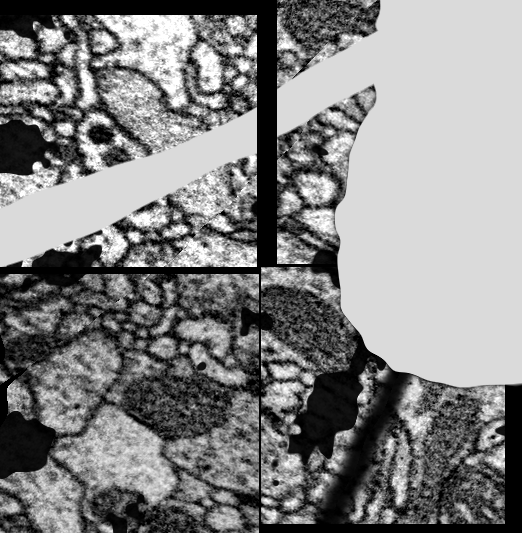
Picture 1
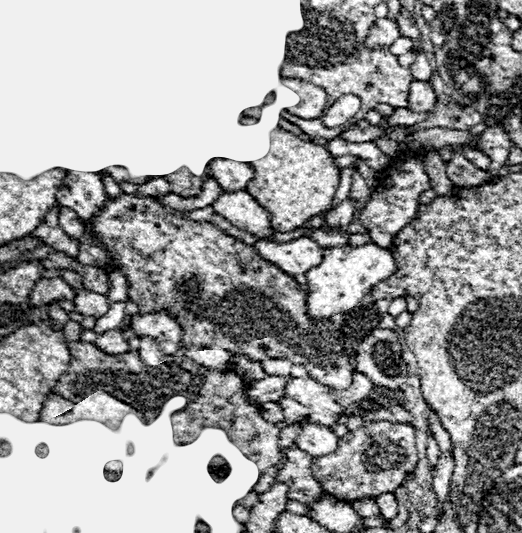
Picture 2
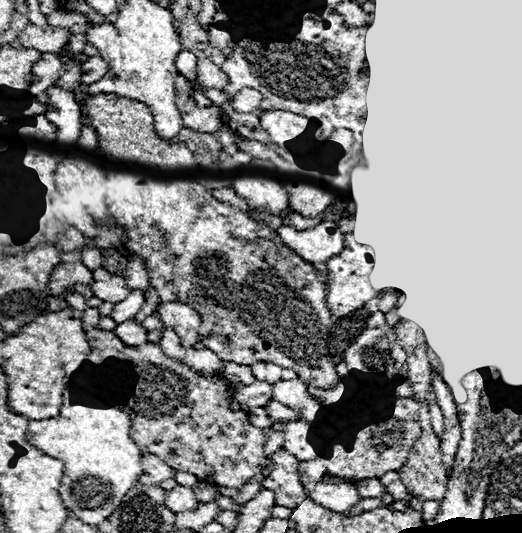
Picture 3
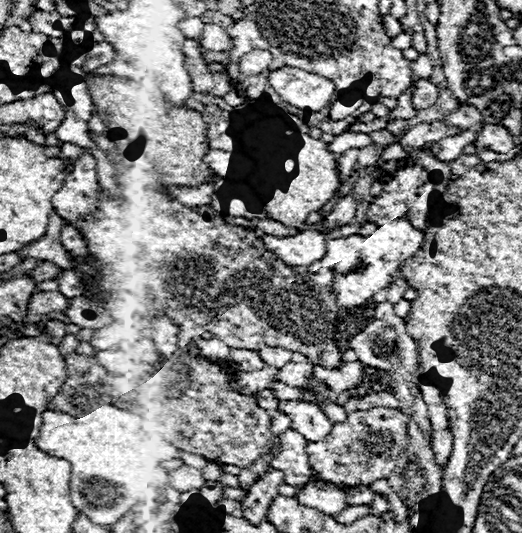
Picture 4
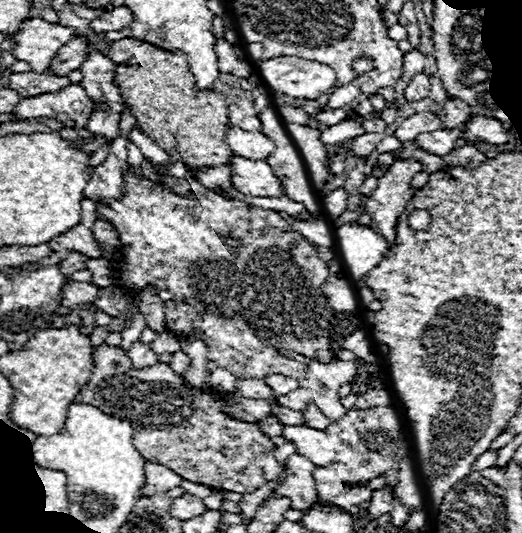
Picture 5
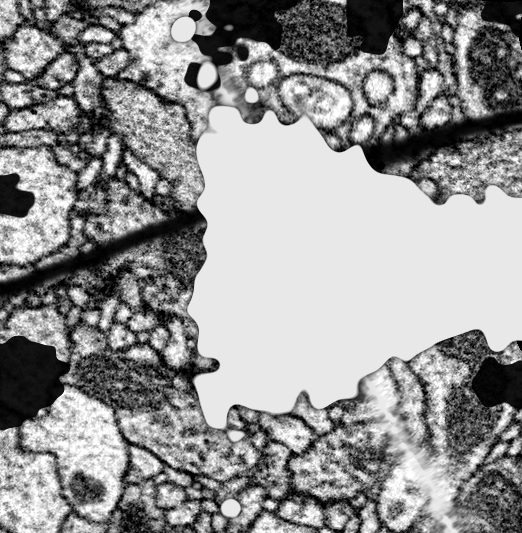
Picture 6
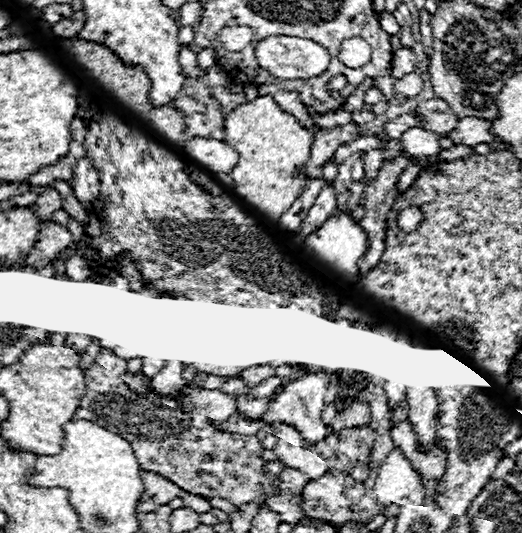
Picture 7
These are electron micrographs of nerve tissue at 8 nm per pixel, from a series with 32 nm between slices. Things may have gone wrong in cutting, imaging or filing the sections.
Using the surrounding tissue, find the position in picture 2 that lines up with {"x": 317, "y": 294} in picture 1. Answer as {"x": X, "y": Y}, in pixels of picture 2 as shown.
{"x": 274, "y": 298}

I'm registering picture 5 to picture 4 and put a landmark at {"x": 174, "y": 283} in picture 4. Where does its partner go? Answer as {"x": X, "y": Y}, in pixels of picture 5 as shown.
{"x": 207, "y": 292}

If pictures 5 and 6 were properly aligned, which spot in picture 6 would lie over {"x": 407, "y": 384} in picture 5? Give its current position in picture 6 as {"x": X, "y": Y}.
{"x": 421, "y": 368}

